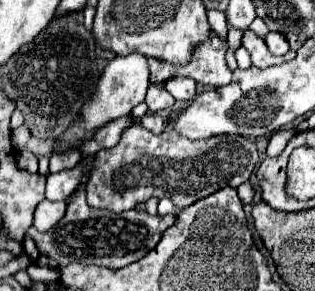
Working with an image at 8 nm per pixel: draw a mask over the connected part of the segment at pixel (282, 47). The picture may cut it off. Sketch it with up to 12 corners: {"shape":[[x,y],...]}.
{"shape":[[267,33],[265,45],[273,55],[285,55],[289,43],[281,33]]}

